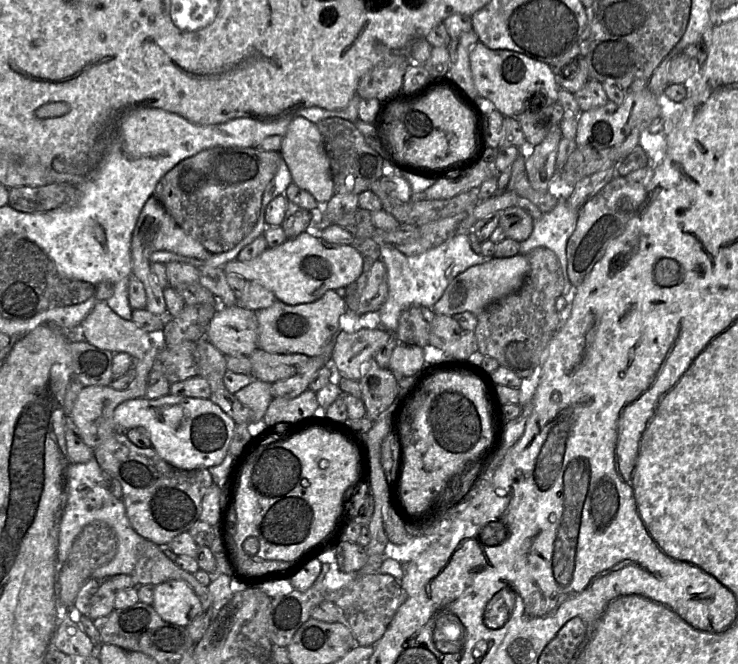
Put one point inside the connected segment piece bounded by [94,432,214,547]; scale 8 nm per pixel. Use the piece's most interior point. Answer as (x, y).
(162, 501)

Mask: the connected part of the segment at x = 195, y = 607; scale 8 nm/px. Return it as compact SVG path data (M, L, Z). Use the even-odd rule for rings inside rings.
M174 579L155 586L152 606L164 621L182 627L202 610L200 599L188 583Z

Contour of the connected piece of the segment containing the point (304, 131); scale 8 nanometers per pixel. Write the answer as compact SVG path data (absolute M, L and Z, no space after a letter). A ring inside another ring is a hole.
M301 117L292 121L283 137L280 153L289 169L293 183L309 192L319 205L326 204L333 197L329 158L316 124Z

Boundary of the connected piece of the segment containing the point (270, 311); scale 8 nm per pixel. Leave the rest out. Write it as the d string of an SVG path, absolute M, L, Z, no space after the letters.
M328 290L323 296L311 303L288 305L277 300L272 306L257 312L258 345L259 348L277 354L304 354L308 357L322 355L327 344L331 343L335 335L344 327L347 321L348 310L345 300L336 290Z

